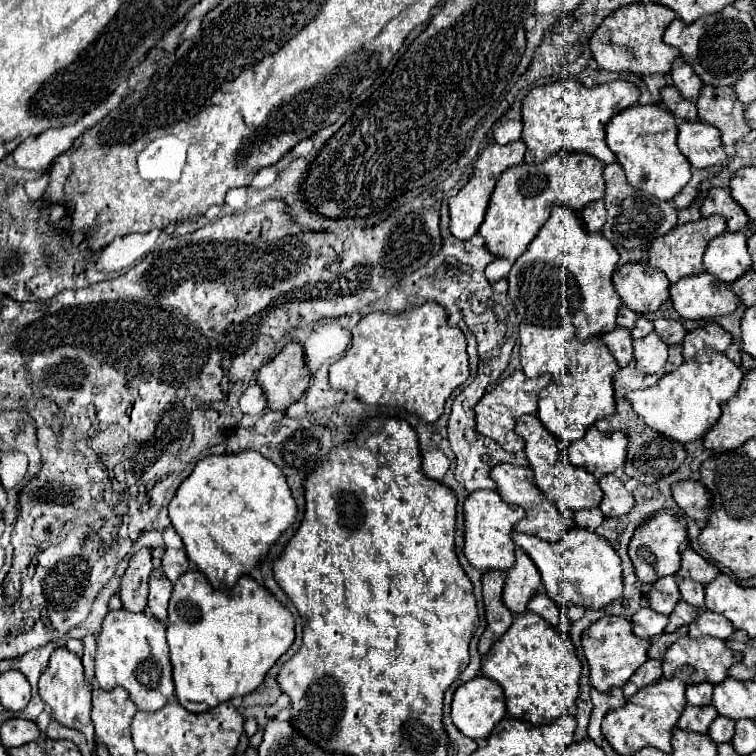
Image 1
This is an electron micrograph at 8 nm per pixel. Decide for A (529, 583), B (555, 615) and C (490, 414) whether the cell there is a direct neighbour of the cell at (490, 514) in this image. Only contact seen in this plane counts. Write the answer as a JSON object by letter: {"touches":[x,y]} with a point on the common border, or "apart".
{"A":{"touches":[515,559]},"B":{"touches":[512,539]},"C":"apart"}

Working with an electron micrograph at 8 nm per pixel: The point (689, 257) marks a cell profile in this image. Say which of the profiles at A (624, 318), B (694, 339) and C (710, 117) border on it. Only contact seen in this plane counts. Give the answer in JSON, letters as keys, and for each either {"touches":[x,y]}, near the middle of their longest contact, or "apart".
{"A":"apart","B":"apart","C":"apart"}

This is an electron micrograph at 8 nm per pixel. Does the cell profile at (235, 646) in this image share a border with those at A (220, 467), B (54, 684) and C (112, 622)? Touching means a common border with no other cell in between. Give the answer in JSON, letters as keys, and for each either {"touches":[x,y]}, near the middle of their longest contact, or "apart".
{"A":{"touches":[220,589]},"B":"apart","C":{"touches":[170,661]}}

